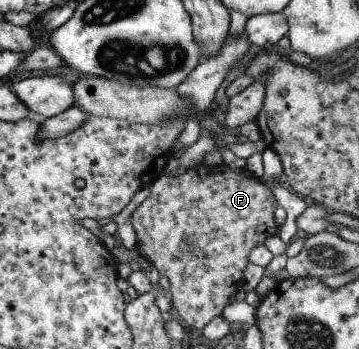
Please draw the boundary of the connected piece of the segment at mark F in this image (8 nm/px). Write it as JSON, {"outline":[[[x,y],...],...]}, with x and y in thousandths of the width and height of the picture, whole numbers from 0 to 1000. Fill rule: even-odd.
{"outline":[[[549,467],[499,504],[443,501],[412,539],[415,559],[362,616],[379,676],[376,722],[465,797],[474,871],[532,946],[557,951],[588,911],[616,905],[621,880],[677,828],[674,779],[699,713],[772,673],[760,602],[774,585],[741,527],[702,496],[682,481],[643,487],[627,473],[582,479]]]}

